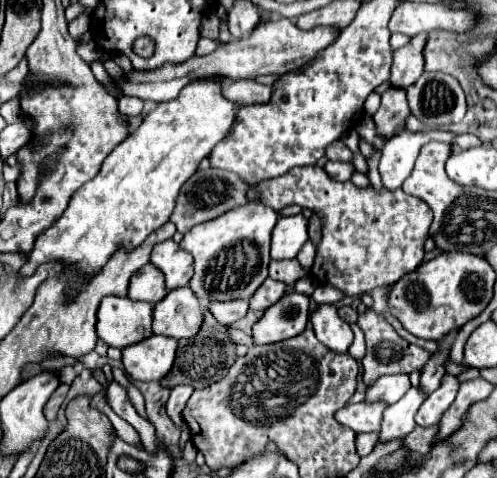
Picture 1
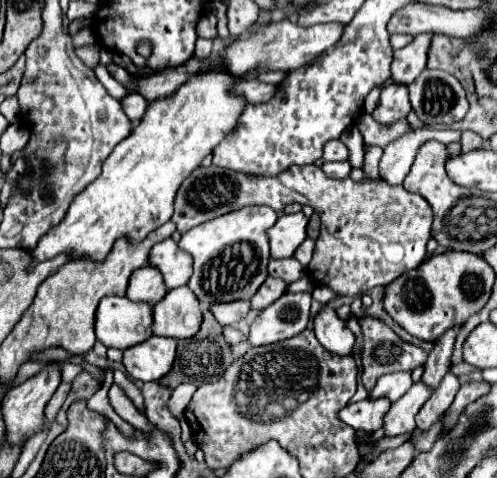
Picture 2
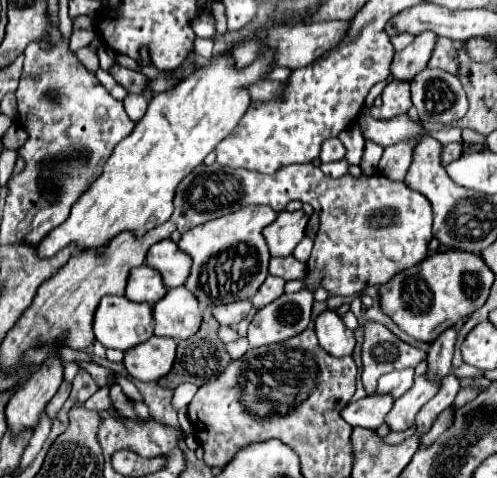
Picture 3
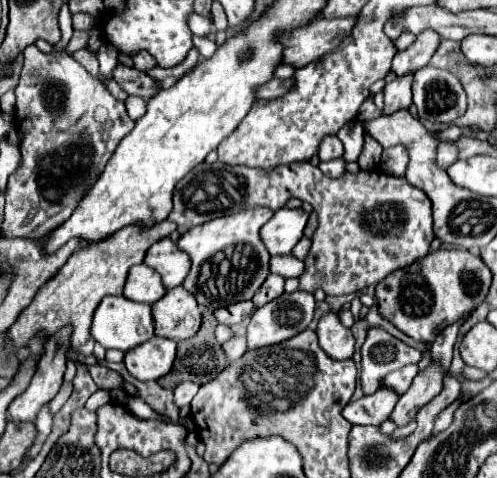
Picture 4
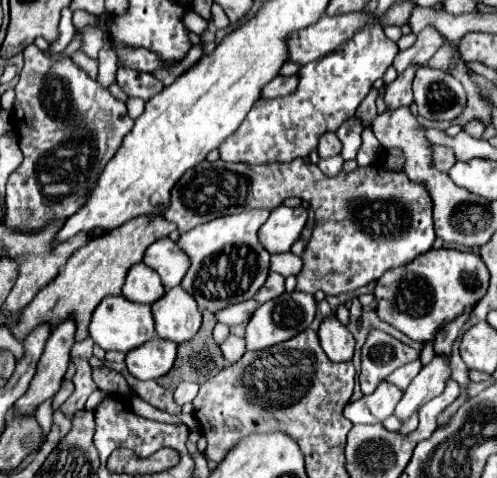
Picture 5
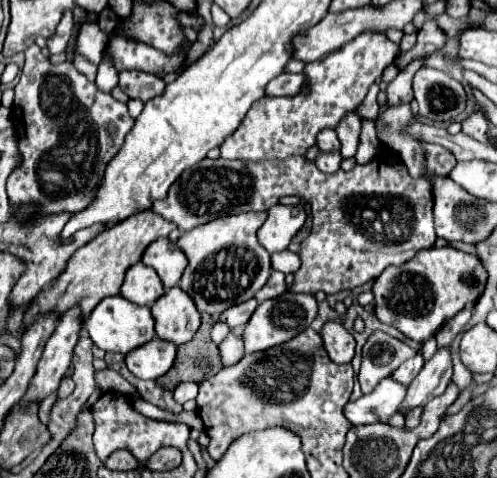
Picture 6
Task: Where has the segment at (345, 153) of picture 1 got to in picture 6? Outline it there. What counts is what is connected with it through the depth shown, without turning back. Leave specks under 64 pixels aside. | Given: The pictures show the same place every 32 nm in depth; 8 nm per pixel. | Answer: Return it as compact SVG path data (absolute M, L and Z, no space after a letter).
M322 130L318 134L318 150L320 152L336 152L340 150L340 140L334 130Z

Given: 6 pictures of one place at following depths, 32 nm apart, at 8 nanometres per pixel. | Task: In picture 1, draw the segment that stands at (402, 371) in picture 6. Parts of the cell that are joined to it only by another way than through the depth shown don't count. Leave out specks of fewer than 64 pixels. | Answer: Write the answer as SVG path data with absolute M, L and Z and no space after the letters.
M406 374L382 376L374 384L366 386L364 402L384 402L386 406L398 402L410 388L410 380Z

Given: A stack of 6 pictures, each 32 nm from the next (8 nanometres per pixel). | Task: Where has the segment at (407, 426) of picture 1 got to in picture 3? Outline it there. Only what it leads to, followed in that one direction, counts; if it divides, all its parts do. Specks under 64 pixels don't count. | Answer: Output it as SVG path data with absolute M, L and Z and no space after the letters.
M424 376L414 380L414 386L394 402L392 410L386 416L390 432L408 430L414 426L414 416L418 410L438 392L438 382L428 382Z

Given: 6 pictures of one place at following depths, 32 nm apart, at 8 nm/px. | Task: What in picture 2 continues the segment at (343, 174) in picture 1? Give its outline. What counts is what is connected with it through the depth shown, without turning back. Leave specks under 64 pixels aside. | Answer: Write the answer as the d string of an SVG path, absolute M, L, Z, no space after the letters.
M326 162L326 164L322 166L322 170L324 170L328 176L342 180L342 178L348 178L348 176L350 176L352 166L350 166L350 162Z

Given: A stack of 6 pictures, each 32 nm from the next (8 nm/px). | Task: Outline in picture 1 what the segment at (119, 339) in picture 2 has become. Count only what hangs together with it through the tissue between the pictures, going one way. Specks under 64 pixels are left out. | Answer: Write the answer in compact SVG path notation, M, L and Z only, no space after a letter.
M108 296L98 308L96 330L108 346L122 350L136 344L152 336L152 304Z

